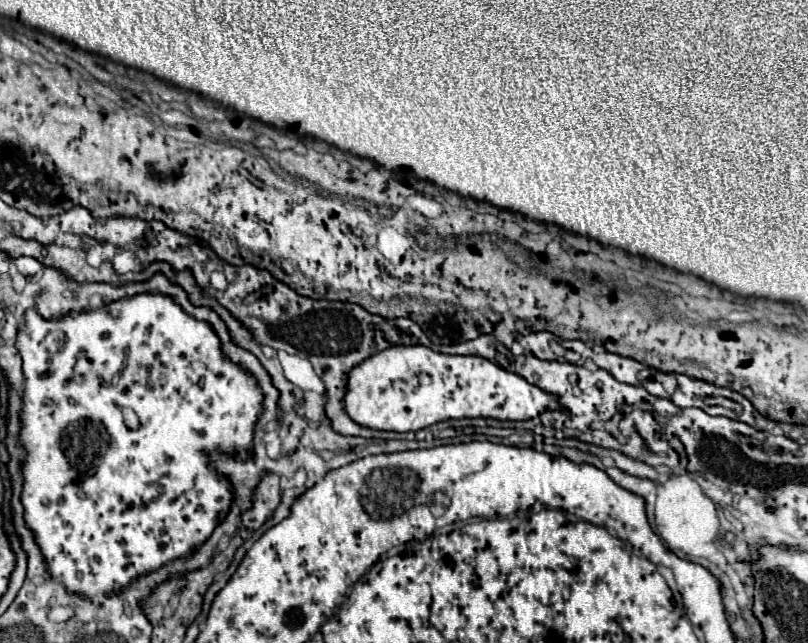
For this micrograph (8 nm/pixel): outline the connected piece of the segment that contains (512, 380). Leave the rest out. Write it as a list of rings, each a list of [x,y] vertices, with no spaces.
[[[394,346],[394,348],[386,348],[382,352],[376,352],[374,356],[362,360],[362,364],[356,364],[350,372],[348,372],[348,378],[346,378],[346,392],[344,392],[344,408],[346,408],[346,414],[360,426],[364,428],[374,428],[374,430],[394,430],[394,432],[410,432],[410,430],[420,430],[420,428],[426,428],[430,424],[436,424],[436,422],[442,422],[442,420],[448,420],[448,418],[494,418],[494,420],[530,420],[530,418],[536,418],[538,414],[546,412],[546,410],[558,410],[562,408],[562,404],[558,404],[558,398],[556,396],[550,396],[550,392],[542,392],[542,388],[534,386],[534,384],[528,384],[522,376],[518,374],[512,374],[512,372],[506,372],[504,368],[496,366],[494,362],[486,360],[486,358],[480,358],[480,356],[450,356],[450,354],[440,354],[440,352],[434,352],[426,346]]]

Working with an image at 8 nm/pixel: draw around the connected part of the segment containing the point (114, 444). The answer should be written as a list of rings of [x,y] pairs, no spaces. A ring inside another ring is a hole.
[[[136,294],[132,298],[124,298],[112,302],[110,306],[94,308],[92,312],[82,314],[68,314],[58,320],[44,320],[38,316],[36,310],[28,310],[24,318],[24,326],[18,332],[16,346],[24,360],[24,412],[20,440],[26,448],[26,462],[22,468],[24,474],[24,490],[22,490],[22,504],[24,504],[24,520],[34,530],[40,550],[46,558],[48,570],[52,576],[62,582],[70,592],[80,592],[88,600],[108,600],[114,596],[116,590],[126,586],[132,578],[156,570],[168,560],[186,556],[194,548],[198,548],[214,530],[218,522],[224,520],[228,514],[228,506],[232,500],[230,484],[222,480],[218,474],[208,470],[210,456],[226,454],[226,452],[246,452],[252,442],[252,430],[262,410],[262,394],[250,374],[240,370],[236,364],[228,362],[218,346],[218,336],[206,322],[198,322],[182,312],[168,296],[152,296],[152,294]],[[122,408],[132,408],[140,420],[138,430],[124,428]]]

